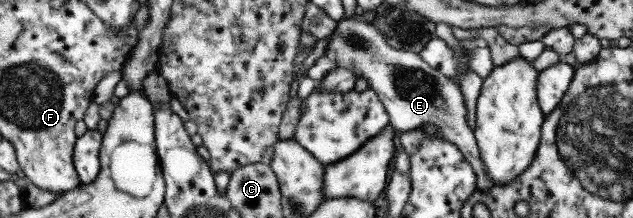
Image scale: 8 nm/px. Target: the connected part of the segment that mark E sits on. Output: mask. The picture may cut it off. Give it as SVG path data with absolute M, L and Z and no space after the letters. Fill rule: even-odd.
M343 17L335 22L337 25L327 37L323 55L314 61L305 75L316 83L332 69L341 66L351 68L353 74L365 79L367 88L377 94L387 112L391 128L400 132L431 128L439 138L451 143L462 153L476 176L477 191L488 191L493 183L485 176L474 135L467 126L467 111L459 85L427 65L418 53L399 51L387 45L381 31L365 21L359 21L359 17Z

